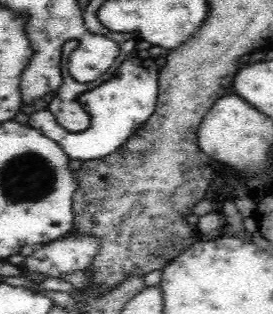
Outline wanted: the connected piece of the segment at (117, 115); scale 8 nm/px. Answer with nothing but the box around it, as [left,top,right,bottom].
[28,53,159,160]

